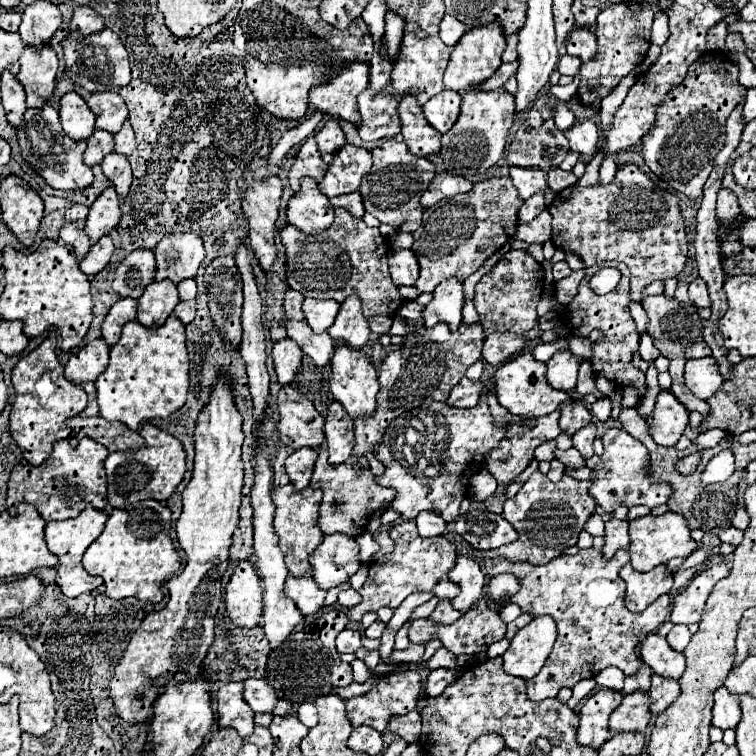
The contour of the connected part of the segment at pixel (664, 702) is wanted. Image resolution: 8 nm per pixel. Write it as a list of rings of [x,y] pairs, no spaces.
[[[653,674],[653,682],[651,682],[651,690],[649,690],[651,712],[661,714],[673,700],[677,700],[679,692],[681,692],[681,688],[679,688],[677,680]]]

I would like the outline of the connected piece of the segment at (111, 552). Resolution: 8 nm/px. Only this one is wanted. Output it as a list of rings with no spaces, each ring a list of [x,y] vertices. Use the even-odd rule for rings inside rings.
[[[141,500],[123,510],[113,510],[103,534],[85,550],[83,566],[89,574],[103,578],[109,598],[135,596],[139,600],[161,602],[163,582],[177,574],[181,558],[169,536],[171,510],[157,500]]]

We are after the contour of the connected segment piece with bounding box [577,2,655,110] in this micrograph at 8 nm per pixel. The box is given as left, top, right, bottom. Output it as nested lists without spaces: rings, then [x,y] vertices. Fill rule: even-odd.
[[[625,2],[617,6],[605,8],[597,16],[597,56],[589,60],[589,64],[581,64],[581,82],[577,96],[585,106],[591,106],[595,110],[601,108],[601,100],[609,96],[615,86],[645,58],[649,48],[649,32],[653,22],[655,10],[645,2]]]

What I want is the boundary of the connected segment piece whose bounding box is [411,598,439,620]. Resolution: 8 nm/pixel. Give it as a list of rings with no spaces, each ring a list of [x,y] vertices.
[[[431,598],[429,602],[425,602],[414,610],[411,619],[416,620],[421,618],[428,618],[431,615],[431,612],[435,610],[435,606],[437,606],[437,604],[439,604],[439,598]]]

